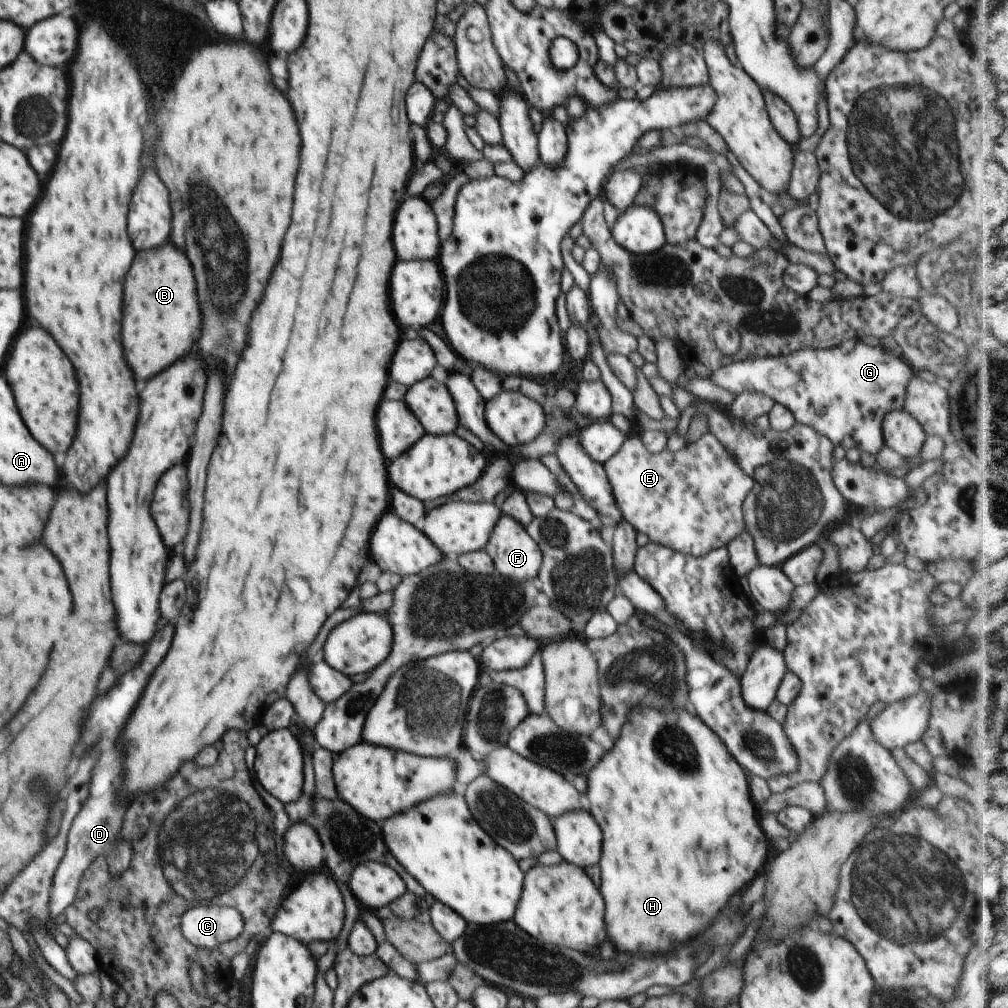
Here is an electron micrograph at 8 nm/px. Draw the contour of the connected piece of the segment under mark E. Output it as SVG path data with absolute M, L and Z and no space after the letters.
M704 433L700 440L686 445L678 452L665 449L660 454L650 454L642 444L641 436L632 436L624 440L620 450L603 468L623 520L637 532L646 534L651 542L698 557L708 554L710 550L728 546L736 534L745 532L742 504L753 490L754 480L740 470L740 466L732 460L732 454L720 446L714 434Z

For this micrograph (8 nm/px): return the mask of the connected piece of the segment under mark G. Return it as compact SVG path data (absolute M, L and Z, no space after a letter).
M844 340L838 347L830 349L802 349L788 356L763 357L732 362L711 370L708 380L736 395L756 392L775 403L782 404L793 414L795 423L811 427L815 432L826 436L834 447L840 446L843 452L852 448L879 456L885 446L883 436L884 418L894 410L903 409L907 386L916 372L908 362L889 354L882 346L868 346L864 342Z

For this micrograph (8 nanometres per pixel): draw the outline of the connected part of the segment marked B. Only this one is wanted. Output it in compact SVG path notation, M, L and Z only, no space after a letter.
M166 242L166 246L158 246L158 250L136 252L124 280L122 312L124 354L134 372L136 388L142 392L148 378L186 356L200 338L202 312L198 306L194 272L186 254L170 242Z

